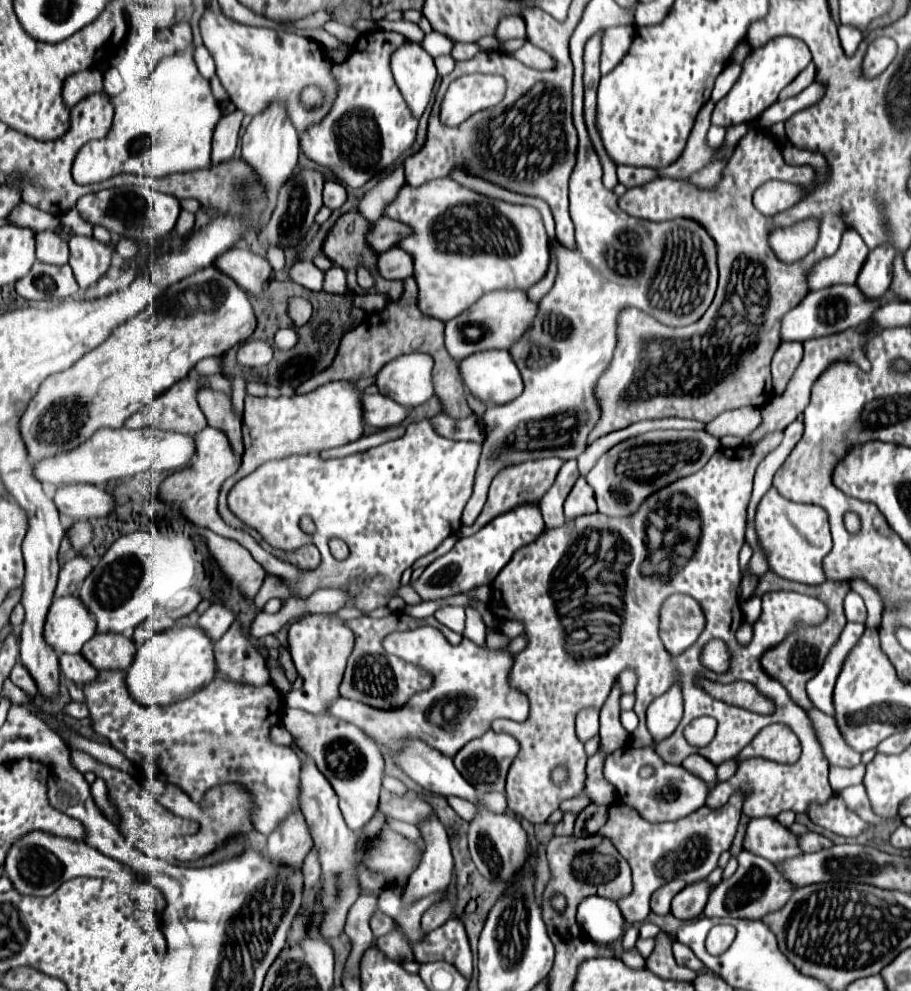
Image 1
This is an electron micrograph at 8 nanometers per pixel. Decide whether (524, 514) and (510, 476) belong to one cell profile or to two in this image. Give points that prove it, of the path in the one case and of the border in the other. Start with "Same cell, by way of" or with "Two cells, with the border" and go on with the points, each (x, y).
Two cells, with the border (459, 538), (474, 535), (485, 525), (488, 525), (495, 517), (508, 513), (522, 504)

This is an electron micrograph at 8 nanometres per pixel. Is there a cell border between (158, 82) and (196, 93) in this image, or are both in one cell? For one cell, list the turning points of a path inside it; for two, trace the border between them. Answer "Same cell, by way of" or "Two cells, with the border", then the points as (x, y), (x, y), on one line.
Same cell, by way of (177, 82)

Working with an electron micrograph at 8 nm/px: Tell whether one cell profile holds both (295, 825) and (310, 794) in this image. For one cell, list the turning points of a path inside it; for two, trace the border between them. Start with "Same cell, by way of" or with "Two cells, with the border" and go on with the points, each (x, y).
Two cells, with the border (300, 810), (300, 812), (303, 812), (303, 815), (305, 816), (305, 821), (308, 825), (309, 835), (311, 835), (312, 837), (312, 850)

